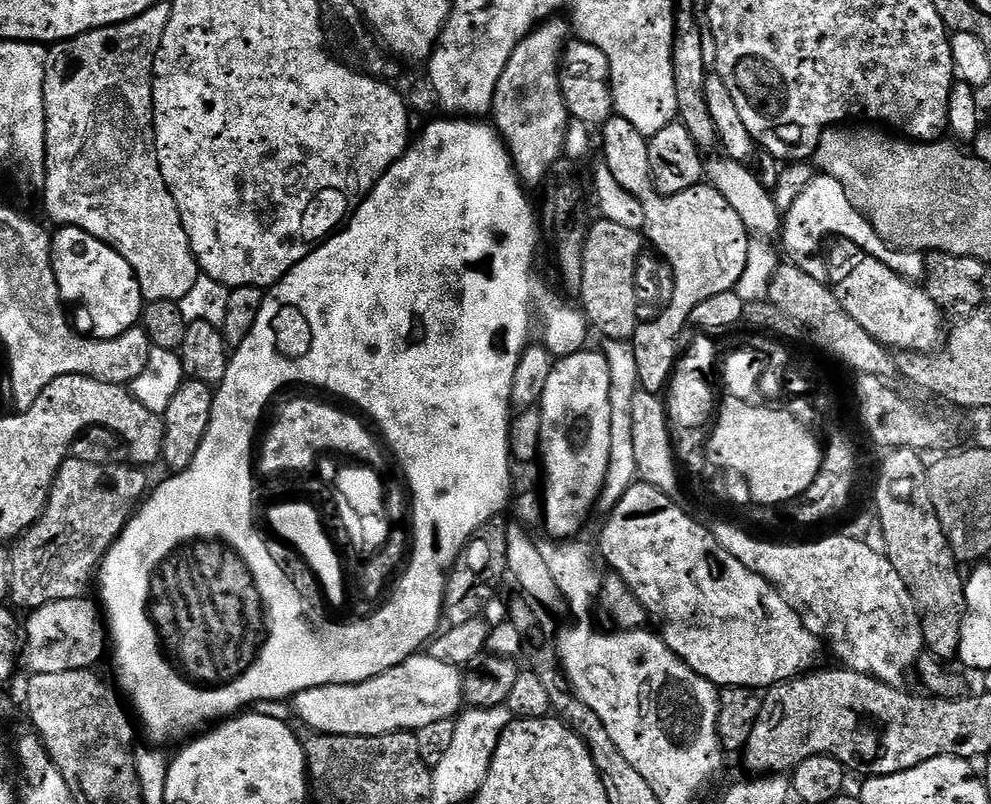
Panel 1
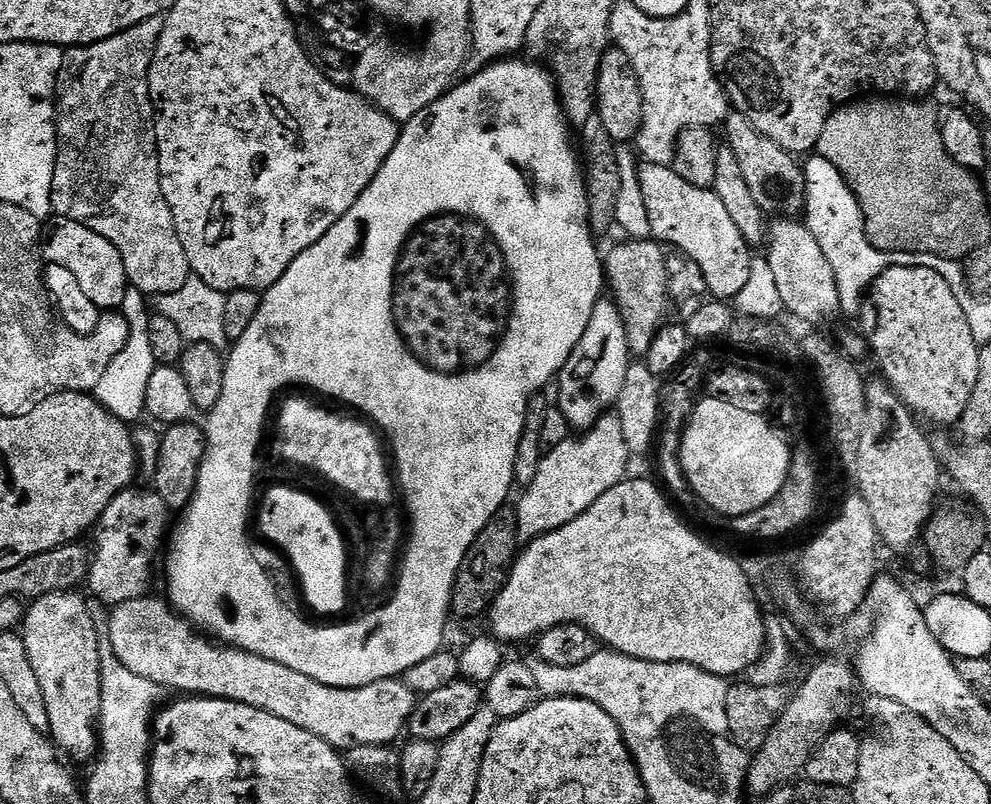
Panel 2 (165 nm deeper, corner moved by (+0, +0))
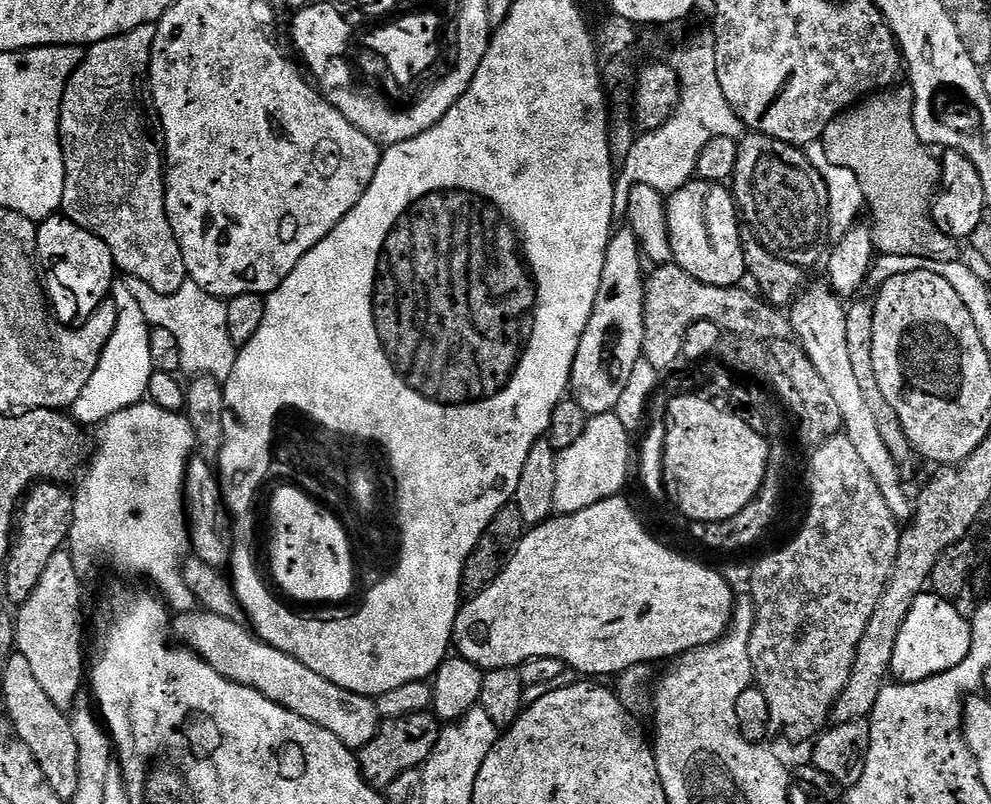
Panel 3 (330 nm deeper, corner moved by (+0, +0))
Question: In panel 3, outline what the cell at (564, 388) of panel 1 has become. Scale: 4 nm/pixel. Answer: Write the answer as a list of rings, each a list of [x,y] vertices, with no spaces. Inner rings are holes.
[[[630,230],[623,231],[617,231],[608,242],[598,298],[590,322],[578,342],[578,354],[572,367],[571,399],[576,400],[590,418],[616,409],[622,390],[626,390],[626,381],[644,354],[646,268],[640,265],[642,253],[636,236]]]

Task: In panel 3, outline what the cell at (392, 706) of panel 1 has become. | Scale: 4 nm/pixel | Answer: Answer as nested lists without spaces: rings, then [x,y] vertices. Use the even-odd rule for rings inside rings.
[[[197,610],[179,613],[171,621],[170,632],[173,637],[177,636],[175,639],[188,651],[196,653],[210,666],[214,666],[222,678],[258,690],[258,694],[298,714],[298,718],[306,718],[306,722],[314,722],[314,726],[330,730],[338,742],[350,749],[364,748],[366,742],[374,738],[376,729],[382,723],[373,697],[354,694],[350,690],[342,690],[342,686],[334,686],[334,682],[322,678],[322,674],[314,674],[314,670],[298,662],[298,658],[270,646],[244,624]]]

